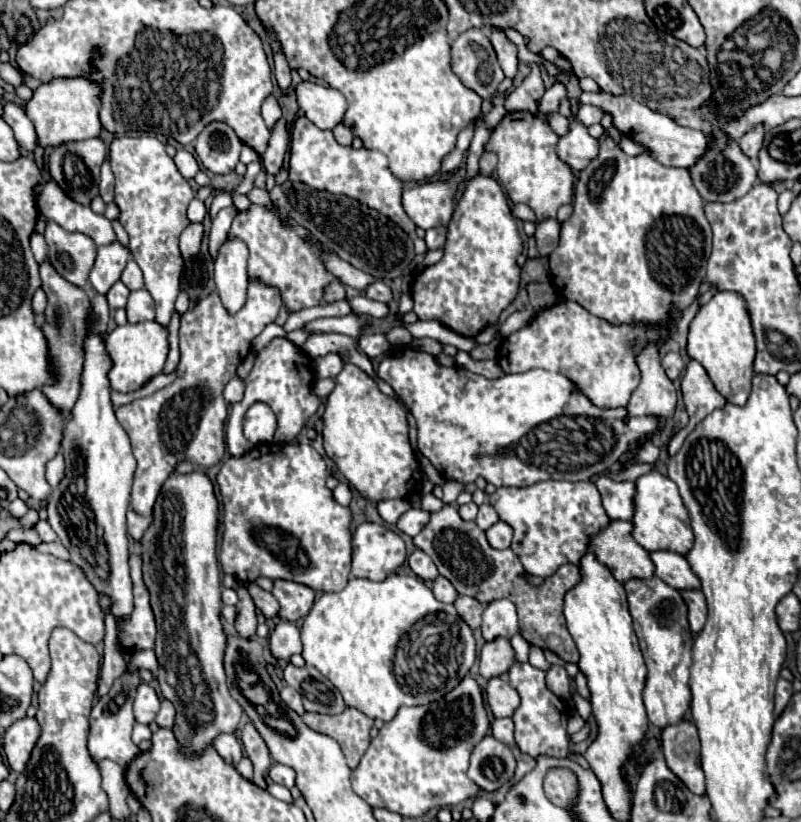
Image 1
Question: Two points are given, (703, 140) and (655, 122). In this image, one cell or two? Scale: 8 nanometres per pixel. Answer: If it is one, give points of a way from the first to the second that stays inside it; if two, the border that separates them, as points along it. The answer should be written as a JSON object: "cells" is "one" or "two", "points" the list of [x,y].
{"cells":"one","points":[[679,137]]}

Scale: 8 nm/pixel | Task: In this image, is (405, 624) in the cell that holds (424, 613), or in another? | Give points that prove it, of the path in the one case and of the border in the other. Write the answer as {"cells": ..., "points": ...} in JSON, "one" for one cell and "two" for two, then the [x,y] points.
{"cells":"one","points":[[414,615]]}

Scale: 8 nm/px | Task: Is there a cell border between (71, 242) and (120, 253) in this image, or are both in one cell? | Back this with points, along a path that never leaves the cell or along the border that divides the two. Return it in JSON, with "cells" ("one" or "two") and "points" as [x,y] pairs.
{"cells":"two","points":[[89,287],[88,278],[91,269],[95,264],[98,246]]}

